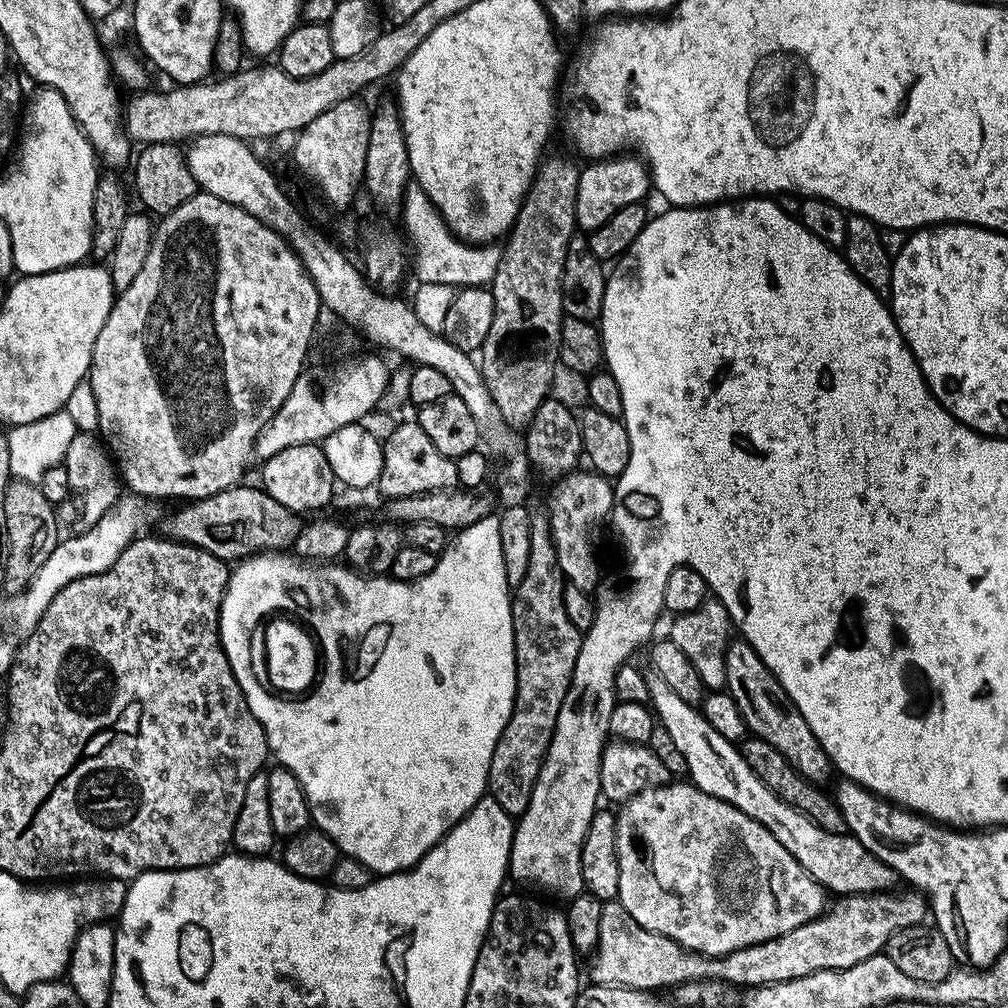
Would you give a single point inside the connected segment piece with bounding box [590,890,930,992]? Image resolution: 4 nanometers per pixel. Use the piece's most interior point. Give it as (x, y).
(853, 928)

